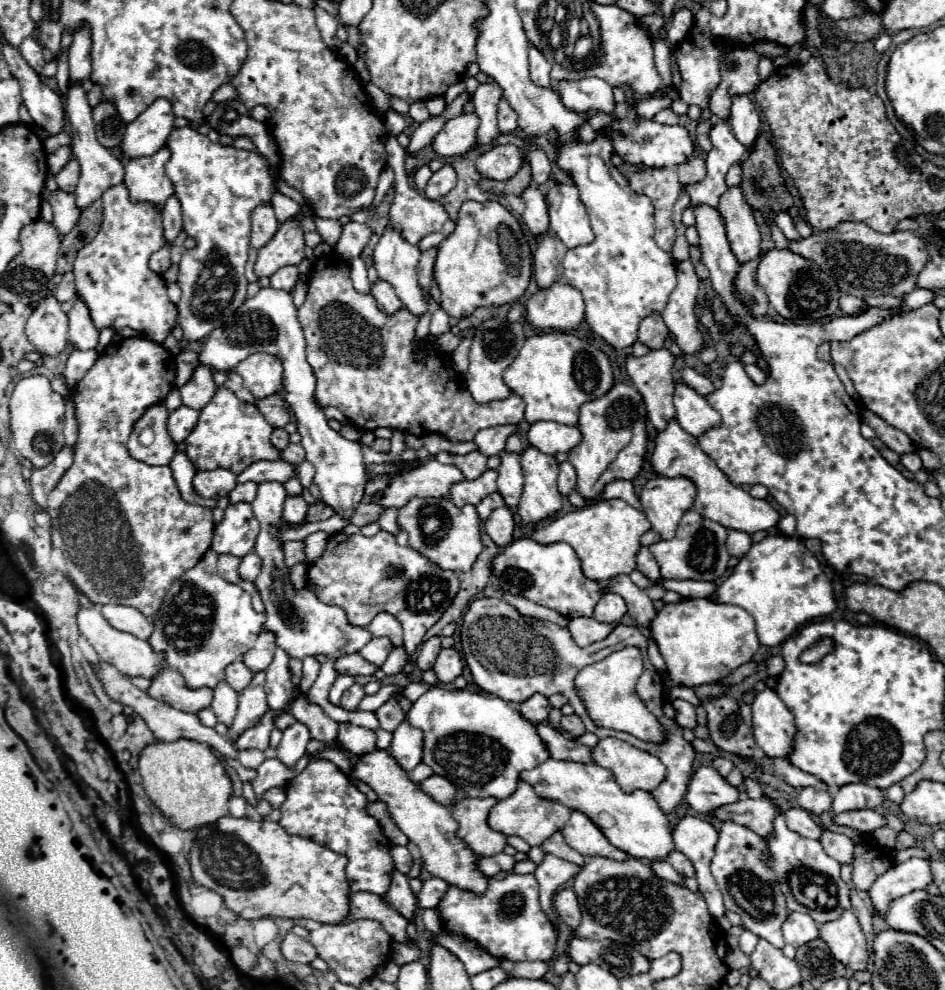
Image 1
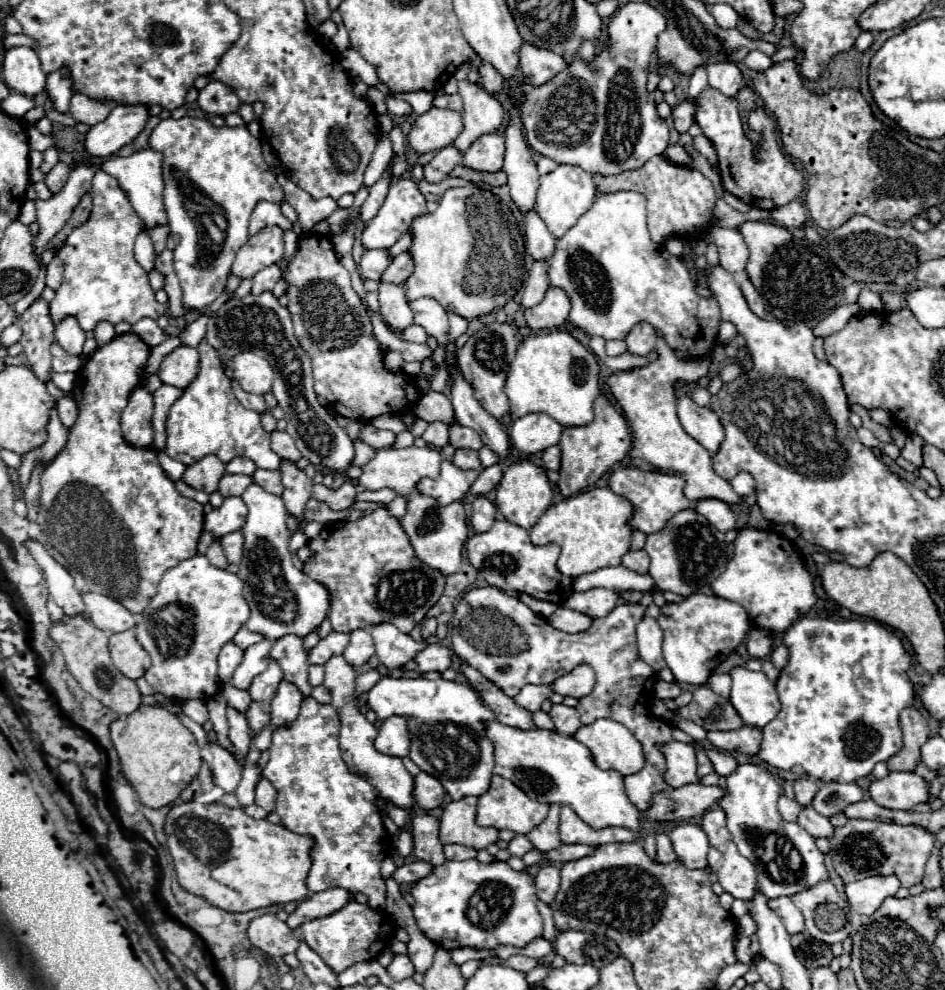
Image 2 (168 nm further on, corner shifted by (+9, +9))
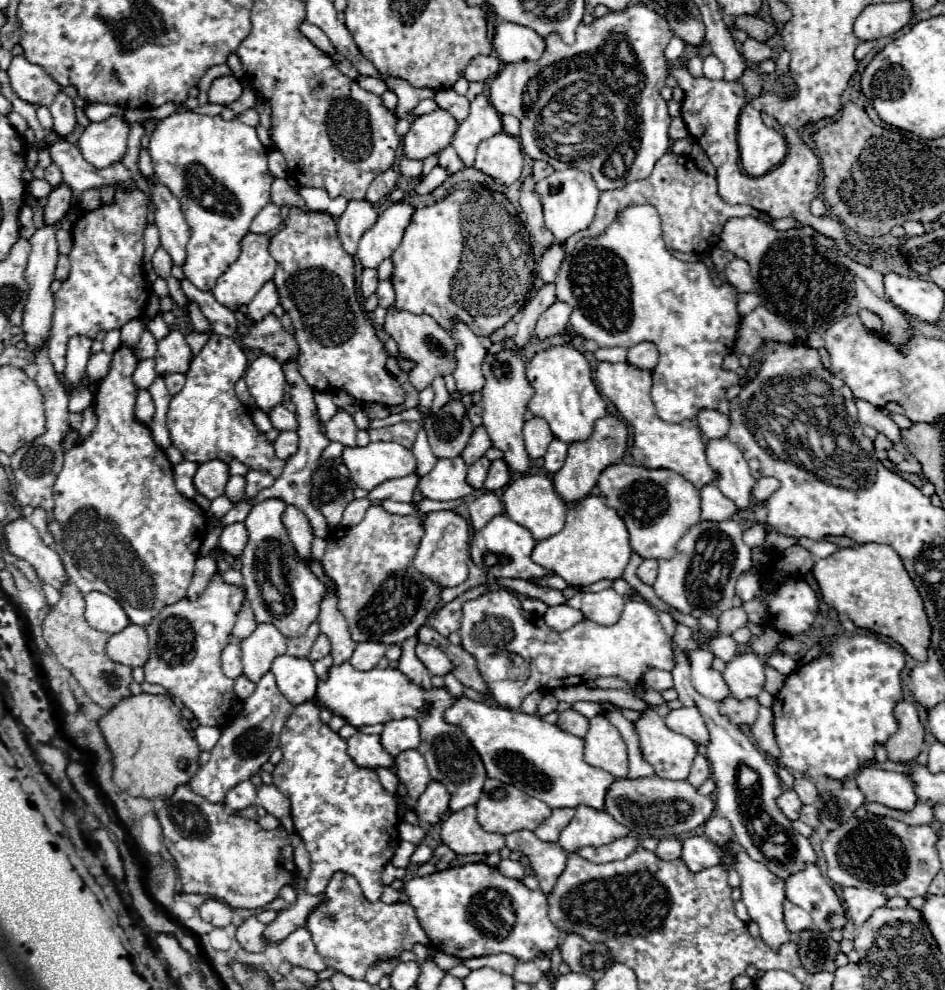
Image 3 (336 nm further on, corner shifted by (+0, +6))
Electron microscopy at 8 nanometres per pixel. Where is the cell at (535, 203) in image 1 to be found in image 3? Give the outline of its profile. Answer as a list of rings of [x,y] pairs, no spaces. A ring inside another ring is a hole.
[[[552,244],[552,248],[544,250],[544,256],[538,264],[538,274],[544,280],[544,284],[556,280],[556,274],[560,270],[562,260],[564,260],[564,250],[562,250],[560,244]]]

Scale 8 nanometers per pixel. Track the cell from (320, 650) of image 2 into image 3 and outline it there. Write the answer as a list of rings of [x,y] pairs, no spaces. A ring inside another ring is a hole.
[[[320,634],[320,636],[316,638],[310,654],[308,654],[308,660],[314,662],[314,660],[318,660],[318,658],[324,658],[326,654],[330,654],[330,642],[328,642],[328,638],[326,638],[324,634]]]

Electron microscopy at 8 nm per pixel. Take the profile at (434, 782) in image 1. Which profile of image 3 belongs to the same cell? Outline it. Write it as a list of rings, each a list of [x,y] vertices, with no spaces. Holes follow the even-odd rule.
[[[432,780],[414,806],[418,820],[428,824],[438,824],[448,814],[448,802],[450,802],[448,790],[440,782]]]

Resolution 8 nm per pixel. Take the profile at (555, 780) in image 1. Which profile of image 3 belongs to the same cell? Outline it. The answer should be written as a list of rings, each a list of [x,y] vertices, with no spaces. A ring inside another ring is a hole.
[[[466,696],[444,710],[444,720],[462,730],[484,762],[486,776],[512,784],[546,802],[550,808],[576,808],[580,804],[604,810],[604,792],[614,776],[584,762],[584,740],[544,722],[538,714],[524,714],[502,706],[480,704]]]

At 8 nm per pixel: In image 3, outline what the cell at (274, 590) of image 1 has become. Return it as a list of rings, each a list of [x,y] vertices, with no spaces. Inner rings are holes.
[[[278,498],[262,500],[252,506],[244,520],[248,530],[248,544],[242,552],[242,576],[246,596],[252,604],[258,624],[274,624],[286,638],[302,636],[308,624],[316,622],[320,596],[324,596],[324,584],[304,566],[288,540],[286,528],[280,520],[284,502]]]

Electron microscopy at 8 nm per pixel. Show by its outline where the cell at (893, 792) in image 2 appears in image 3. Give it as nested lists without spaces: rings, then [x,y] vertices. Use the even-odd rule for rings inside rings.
[[[862,766],[856,772],[856,784],[864,792],[866,802],[880,802],[896,810],[912,810],[918,796],[906,774],[888,772],[874,766]]]

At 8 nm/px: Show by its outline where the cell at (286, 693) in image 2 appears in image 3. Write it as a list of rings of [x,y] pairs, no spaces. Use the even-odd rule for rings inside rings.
[[[278,656],[272,662],[270,672],[276,676],[276,684],[294,706],[312,700],[312,692],[316,692],[316,674],[312,662],[308,658],[298,656]]]

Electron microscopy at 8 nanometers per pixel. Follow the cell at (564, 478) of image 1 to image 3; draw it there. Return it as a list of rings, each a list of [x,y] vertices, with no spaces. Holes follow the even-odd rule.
[[[552,440],[546,454],[544,454],[544,468],[546,472],[554,474],[562,468],[564,460],[566,460],[566,450],[568,450],[568,444],[562,442],[562,440]]]

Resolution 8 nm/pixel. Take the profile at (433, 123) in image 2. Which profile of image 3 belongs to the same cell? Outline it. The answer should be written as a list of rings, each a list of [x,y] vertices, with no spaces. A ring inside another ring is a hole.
[[[440,108],[424,116],[416,116],[408,134],[402,138],[404,156],[412,160],[424,160],[432,154],[438,154],[450,144],[456,128],[458,124],[452,114]]]

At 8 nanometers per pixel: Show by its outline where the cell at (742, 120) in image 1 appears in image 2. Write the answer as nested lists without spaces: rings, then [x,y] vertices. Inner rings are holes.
[[[735,63],[707,65],[707,73],[709,73],[711,87],[721,91],[729,99],[735,99],[743,87],[743,77],[741,77],[741,71],[737,69]]]

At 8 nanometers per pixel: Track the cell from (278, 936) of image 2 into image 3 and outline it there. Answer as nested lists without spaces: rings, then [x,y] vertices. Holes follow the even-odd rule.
[[[254,916],[246,918],[238,928],[236,928],[236,940],[240,948],[250,950],[250,952],[262,952],[268,948],[268,942],[264,940],[264,924],[258,922]]]

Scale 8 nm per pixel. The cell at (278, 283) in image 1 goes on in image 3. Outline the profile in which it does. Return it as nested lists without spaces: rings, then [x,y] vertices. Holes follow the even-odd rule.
[[[270,282],[264,284],[264,288],[254,296],[254,300],[248,304],[248,316],[252,320],[262,320],[266,318],[274,308],[278,306],[278,292],[276,286]]]

